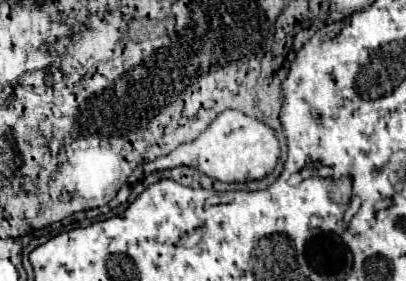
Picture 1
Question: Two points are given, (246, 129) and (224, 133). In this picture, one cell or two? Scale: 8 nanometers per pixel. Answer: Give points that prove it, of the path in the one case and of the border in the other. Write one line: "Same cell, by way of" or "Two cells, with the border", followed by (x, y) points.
Same cell, by way of (222, 141)

